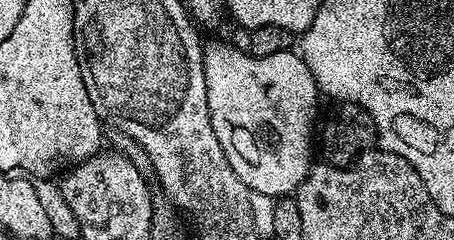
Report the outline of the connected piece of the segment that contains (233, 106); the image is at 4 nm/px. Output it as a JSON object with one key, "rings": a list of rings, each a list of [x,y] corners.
{"rings":[[[212,42],[204,46],[204,75],[206,76],[206,100],[210,108],[210,124],[214,124],[214,136],[218,136],[218,144],[222,144],[222,152],[226,152],[226,160],[230,160],[230,168],[238,172],[238,176],[250,187],[254,193],[264,193],[266,196],[277,199],[291,195],[295,187],[299,186],[302,179],[314,165],[312,159],[312,125],[316,122],[316,98],[318,87],[310,68],[306,68],[304,59],[299,53],[287,50],[278,52],[274,56],[255,58],[247,49],[231,46],[228,42]]]}

